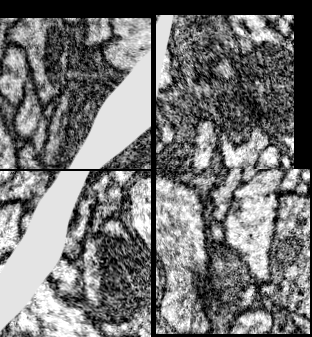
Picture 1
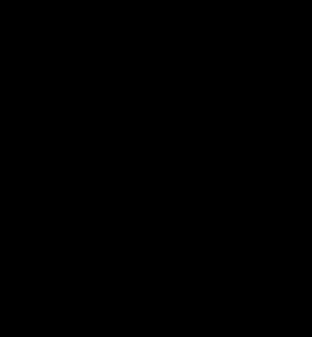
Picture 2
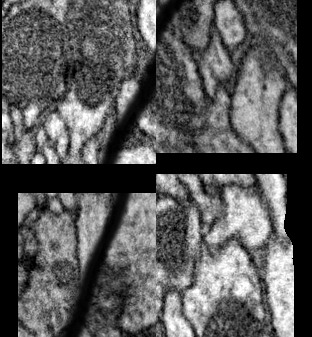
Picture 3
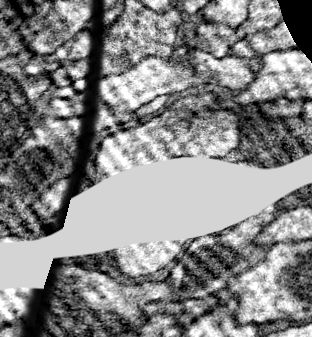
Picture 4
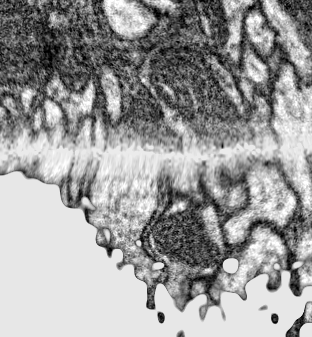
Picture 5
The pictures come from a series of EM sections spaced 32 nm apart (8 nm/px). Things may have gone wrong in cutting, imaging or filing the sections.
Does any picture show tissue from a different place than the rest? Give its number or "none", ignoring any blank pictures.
none

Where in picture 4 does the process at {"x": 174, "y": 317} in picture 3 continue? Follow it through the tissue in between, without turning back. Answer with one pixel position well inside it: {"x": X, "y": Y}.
{"x": 304, "y": 221}

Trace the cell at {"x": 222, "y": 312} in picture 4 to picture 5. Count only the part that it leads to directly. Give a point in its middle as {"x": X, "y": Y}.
{"x": 271, "y": 204}

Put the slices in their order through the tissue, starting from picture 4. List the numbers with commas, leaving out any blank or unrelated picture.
4, 3, 1, 5

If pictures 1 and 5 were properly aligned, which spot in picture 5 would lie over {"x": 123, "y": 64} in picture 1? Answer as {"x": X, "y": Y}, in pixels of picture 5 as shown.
{"x": 134, "y": 28}

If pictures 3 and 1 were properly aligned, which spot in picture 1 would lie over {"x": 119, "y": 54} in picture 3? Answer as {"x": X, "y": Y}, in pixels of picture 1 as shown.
{"x": 204, "y": 84}

